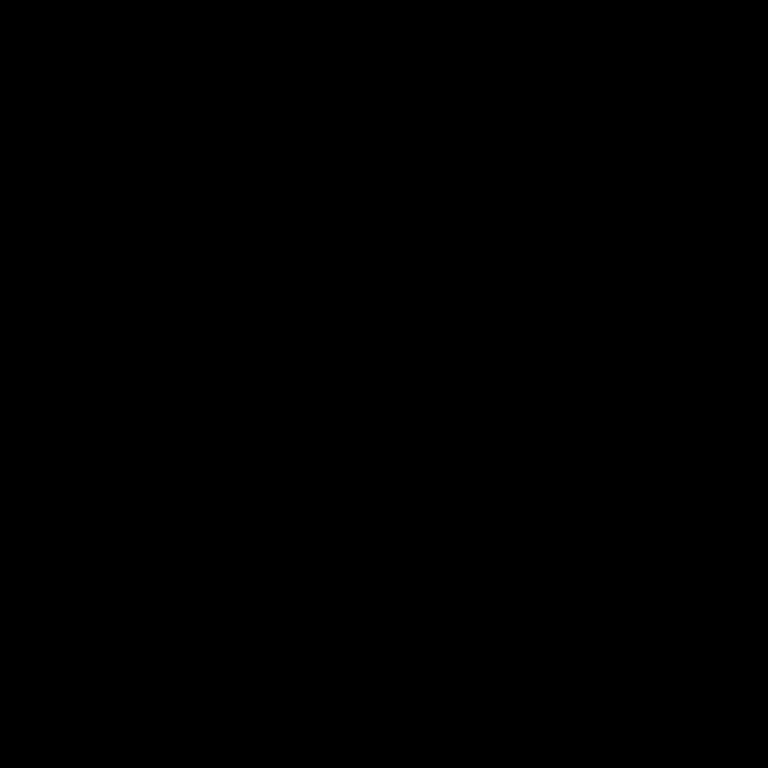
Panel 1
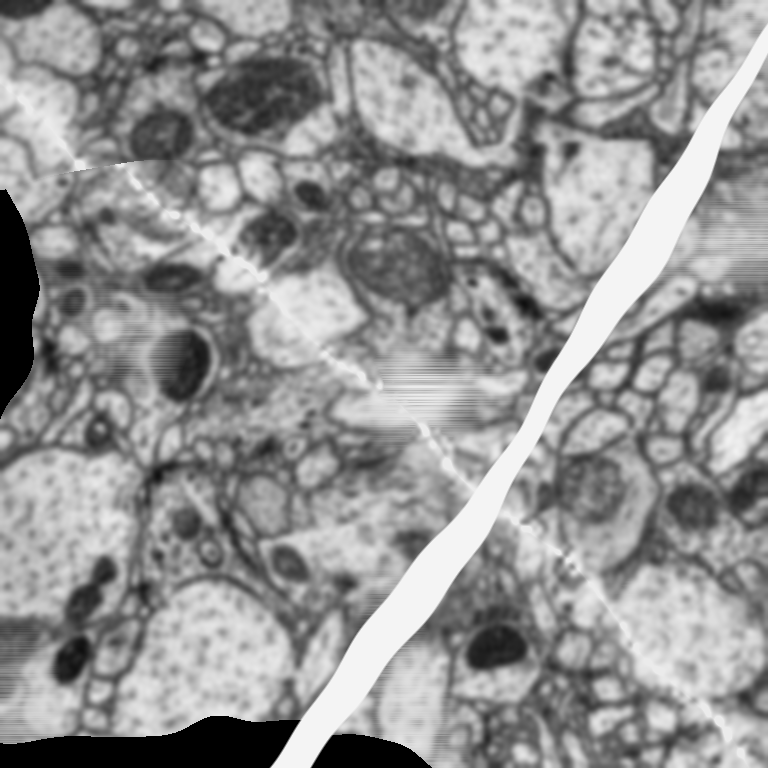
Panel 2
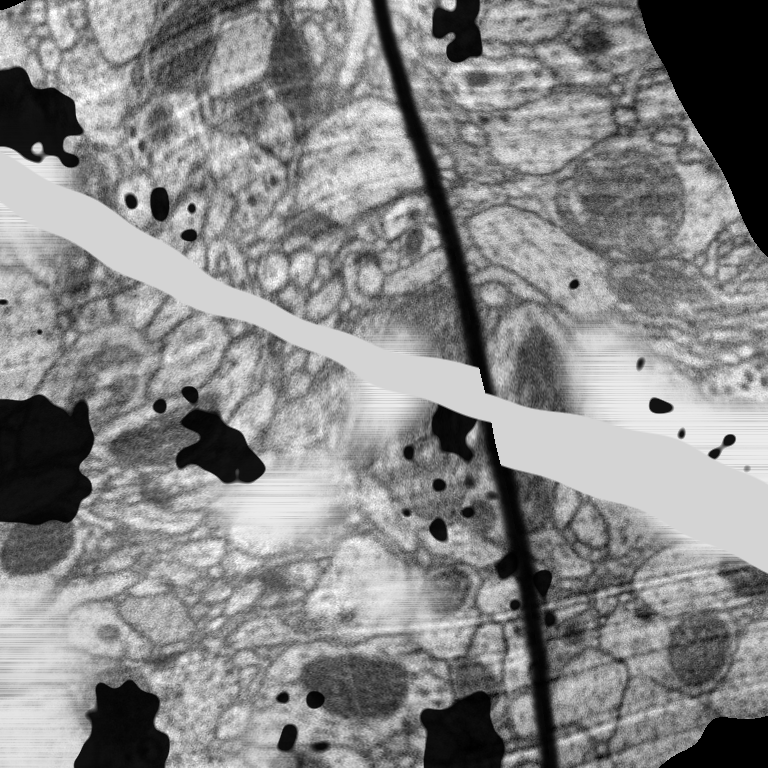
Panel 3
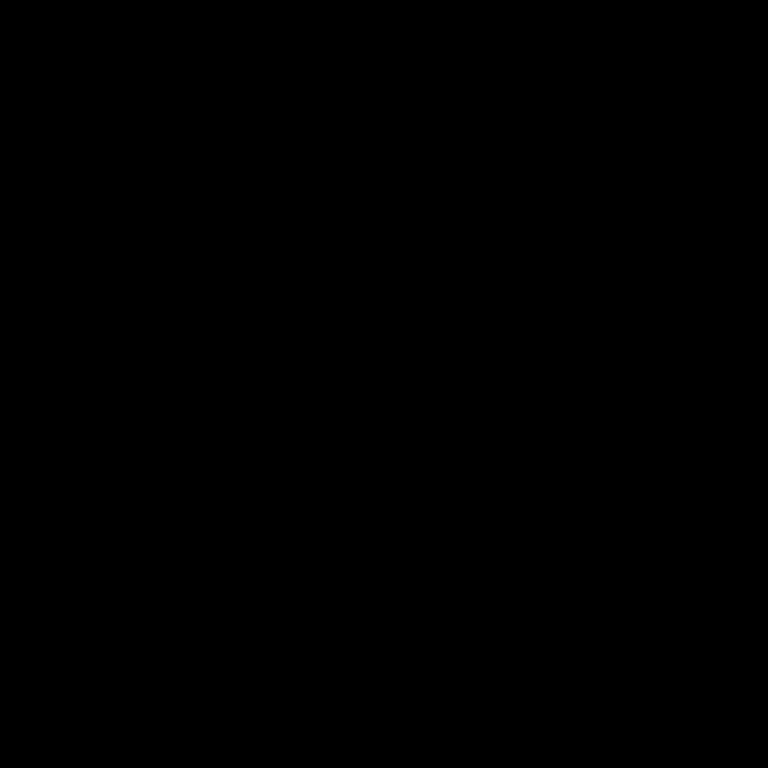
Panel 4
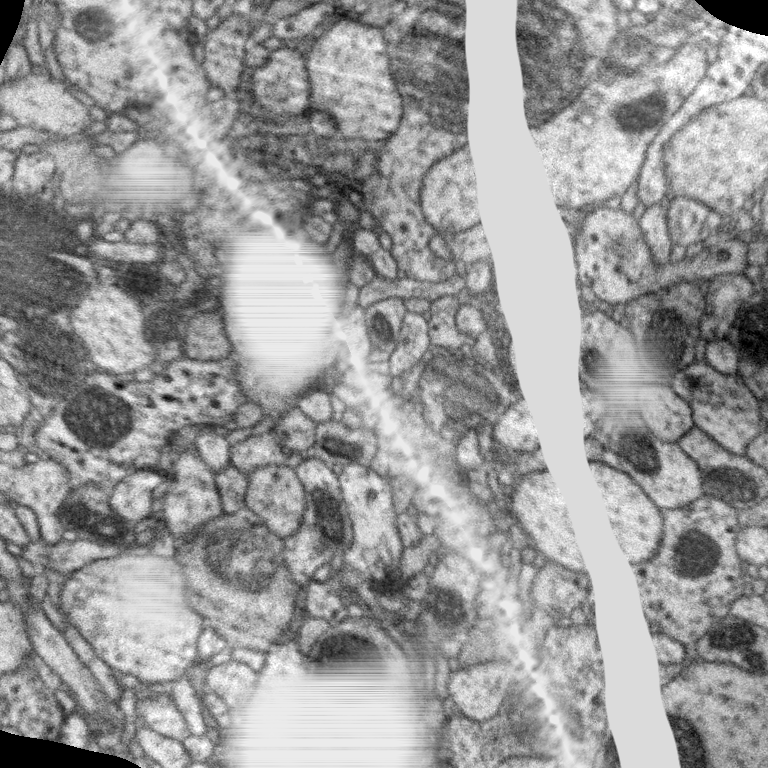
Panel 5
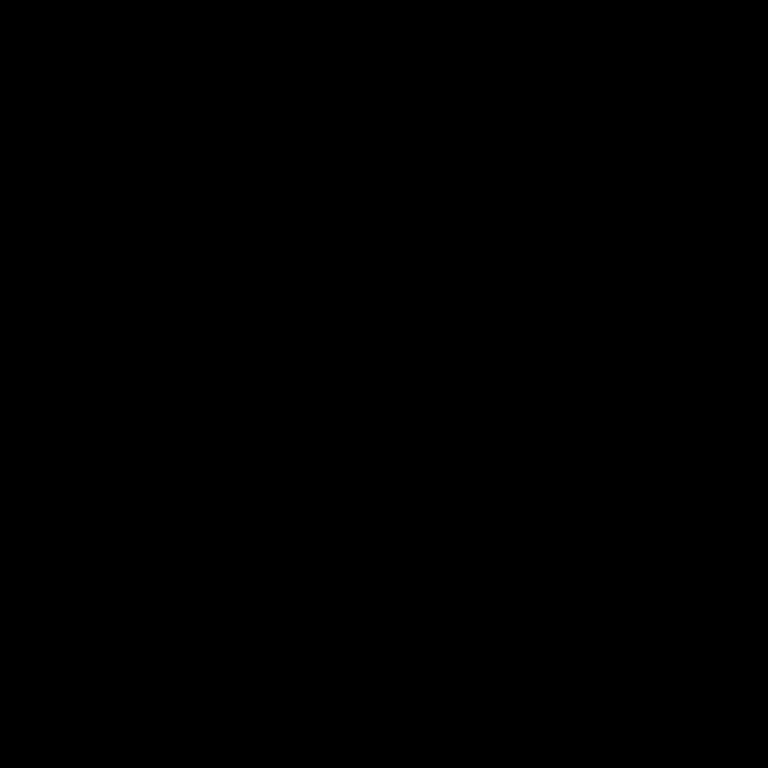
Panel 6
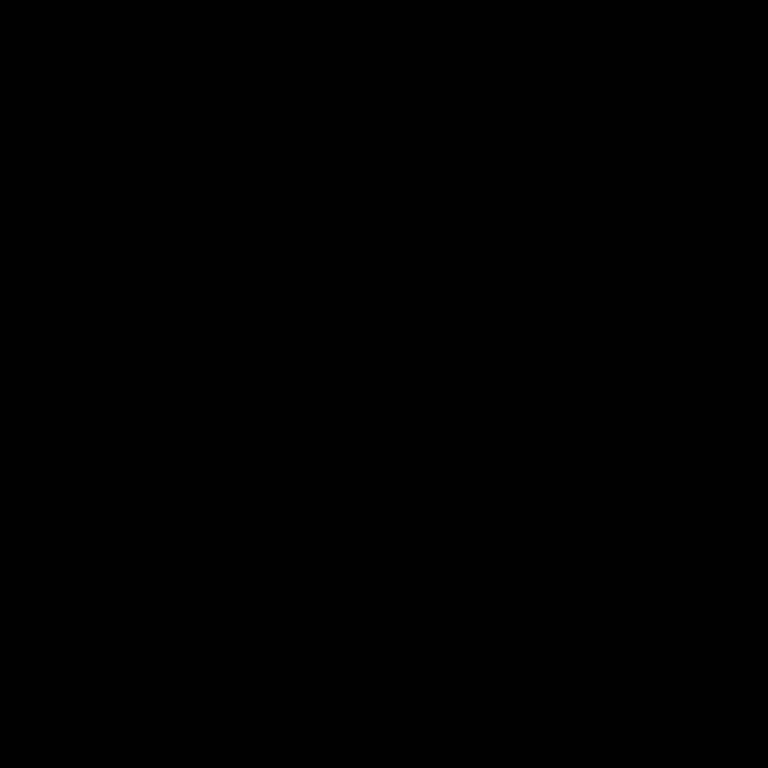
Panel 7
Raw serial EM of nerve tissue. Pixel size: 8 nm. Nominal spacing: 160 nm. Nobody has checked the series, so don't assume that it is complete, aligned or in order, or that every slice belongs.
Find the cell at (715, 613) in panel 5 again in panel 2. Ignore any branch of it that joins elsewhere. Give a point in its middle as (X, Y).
(170, 366)

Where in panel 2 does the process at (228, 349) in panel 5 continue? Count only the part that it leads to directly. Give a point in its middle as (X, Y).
(698, 338)

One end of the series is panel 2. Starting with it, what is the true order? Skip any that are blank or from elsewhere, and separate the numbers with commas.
2, 3, 5

